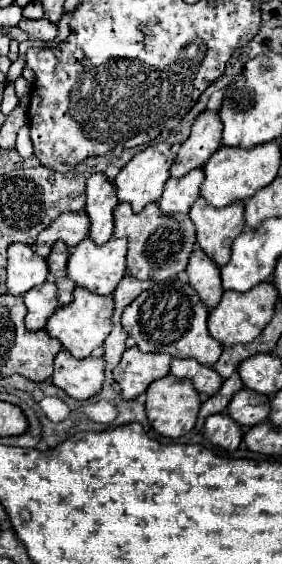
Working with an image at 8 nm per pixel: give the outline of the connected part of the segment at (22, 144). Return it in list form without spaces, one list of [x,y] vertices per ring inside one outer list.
[[[24,123],[22,129],[18,131],[18,139],[16,139],[16,151],[22,157],[30,157],[32,151],[32,141],[30,141],[30,123]]]

